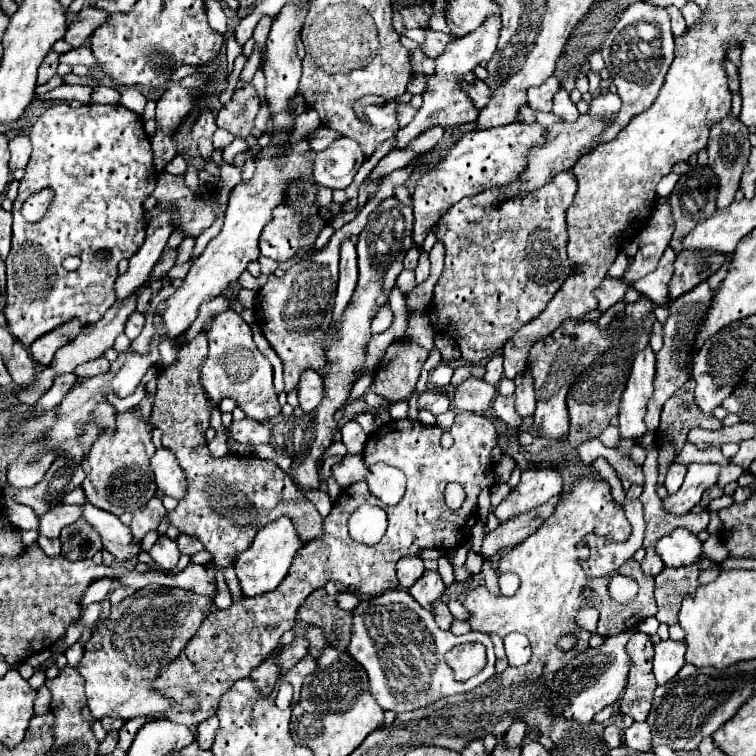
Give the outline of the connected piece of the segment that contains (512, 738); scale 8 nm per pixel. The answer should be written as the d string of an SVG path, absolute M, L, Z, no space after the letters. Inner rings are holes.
M525 720L513 722L513 726L507 730L507 736L505 736L507 744L509 744L509 746L521 746L521 744L523 744L523 738L525 738L525 732L527 732Z

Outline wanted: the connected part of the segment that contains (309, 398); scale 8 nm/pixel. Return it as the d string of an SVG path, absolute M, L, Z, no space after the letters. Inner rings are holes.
M305 370L299 378L299 406L303 412L313 412L313 408L317 408L317 404L321 402L323 396L323 384L321 384L321 376L313 370Z

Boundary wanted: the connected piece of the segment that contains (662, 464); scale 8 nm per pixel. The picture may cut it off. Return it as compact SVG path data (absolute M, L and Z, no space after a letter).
M689 378L685 386L681 386L663 406L663 412L661 412L661 424L655 432L655 440L661 448L659 452L659 482L665 482L665 474L667 474L667 468L671 466L671 462L675 460L675 456L681 452L685 440L687 440L687 432L691 428L705 428L705 430L719 430L723 428L723 422L717 420L715 416L705 416L701 412L701 408L697 408L695 400L693 400L693 388L695 388L695 380Z

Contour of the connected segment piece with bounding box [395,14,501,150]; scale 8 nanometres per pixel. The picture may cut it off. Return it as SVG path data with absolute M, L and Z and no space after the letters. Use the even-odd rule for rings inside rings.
M489 16L481 28L477 28L477 32L471 32L455 42L449 44L447 52L437 56L435 60L435 76L429 76L429 90L423 94L423 106L417 110L415 118L401 128L395 134L395 148L403 150L411 144L411 140L415 140L421 132L425 132L427 128L433 126L457 126L457 124L467 124L467 122L475 122L477 120L477 108L473 106L471 98L461 90L461 76L471 72L475 66L479 66L485 58L485 62L493 56L495 46L497 46L497 38L499 38L499 30L501 30L501 18L499 16Z

